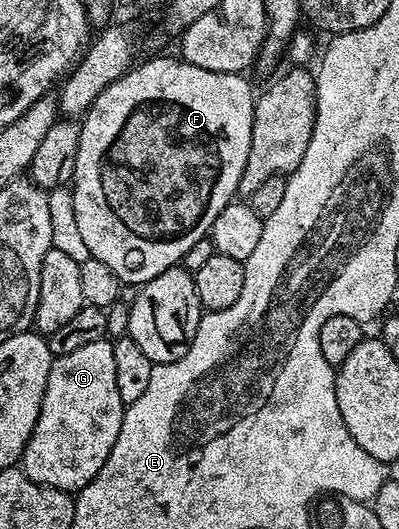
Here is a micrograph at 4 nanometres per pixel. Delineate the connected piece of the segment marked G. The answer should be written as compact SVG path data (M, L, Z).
M109 339L88 342L88 346L80 346L80 350L72 350L72 354L54 357L52 370L48 370L48 386L44 390L44 402L40 406L40 416L36 418L36 426L22 451L20 461L22 471L28 474L28 478L32 478L32 482L40 482L44 486L55 488L61 492L71 494L81 492L84 486L88 486L88 482L92 482L92 478L96 478L96 474L100 474L104 462L108 462L108 454L112 454L112 446L116 446L116 438L120 435L123 411L124 405L120 398L120 389L116 386L116 354L114 353L113 343Z

